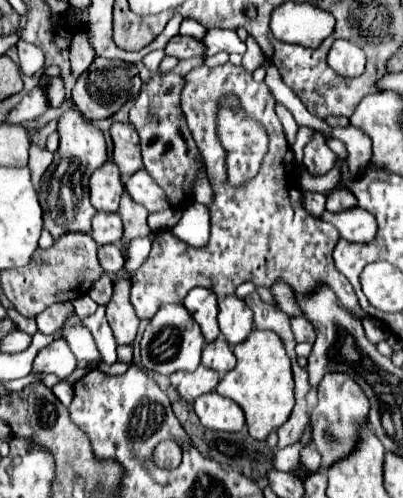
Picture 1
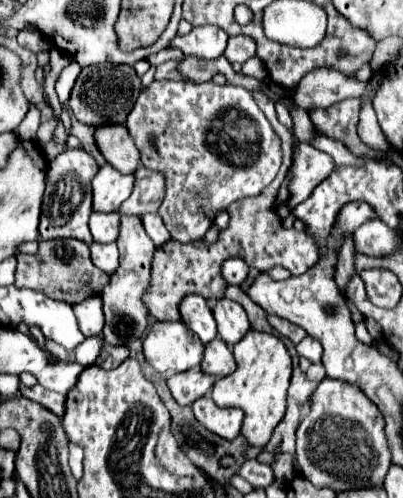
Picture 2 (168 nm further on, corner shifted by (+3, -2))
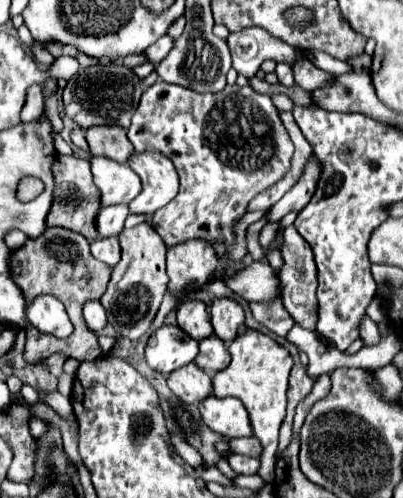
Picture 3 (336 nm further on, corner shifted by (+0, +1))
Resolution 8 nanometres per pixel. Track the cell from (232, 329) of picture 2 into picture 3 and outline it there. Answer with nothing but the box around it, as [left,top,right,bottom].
[210,298,244,344]

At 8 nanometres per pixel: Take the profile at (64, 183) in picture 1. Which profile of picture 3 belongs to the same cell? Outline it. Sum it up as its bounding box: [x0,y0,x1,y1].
[46,156,100,242]

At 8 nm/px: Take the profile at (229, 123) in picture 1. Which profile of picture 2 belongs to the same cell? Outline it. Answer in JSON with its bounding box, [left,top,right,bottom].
[125,81,281,243]

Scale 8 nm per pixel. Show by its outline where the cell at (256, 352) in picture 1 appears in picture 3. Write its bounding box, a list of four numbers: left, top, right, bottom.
[214,328,292,482]

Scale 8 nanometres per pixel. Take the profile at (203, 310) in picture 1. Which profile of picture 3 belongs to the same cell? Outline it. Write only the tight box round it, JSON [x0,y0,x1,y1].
[178,300,212,340]

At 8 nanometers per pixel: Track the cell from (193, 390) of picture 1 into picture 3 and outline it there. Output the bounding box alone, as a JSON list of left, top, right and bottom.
[168,362,212,404]

